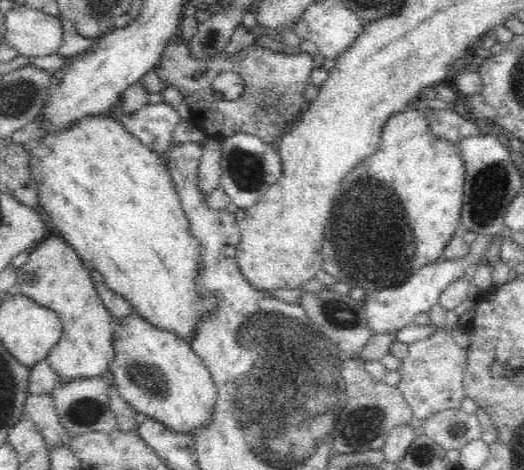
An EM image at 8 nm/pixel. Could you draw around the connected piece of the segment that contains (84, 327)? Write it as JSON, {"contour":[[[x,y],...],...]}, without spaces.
{"contour":[[[51,231],[40,243],[30,252],[26,265],[18,269],[16,279],[17,292],[54,310],[61,319],[63,330],[59,342],[47,354],[46,361],[57,373],[59,386],[79,379],[103,378],[114,359],[111,338],[115,318],[99,299],[79,254],[63,241],[63,237]]]}

